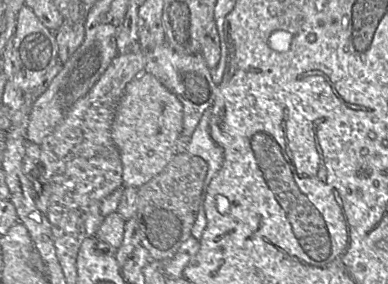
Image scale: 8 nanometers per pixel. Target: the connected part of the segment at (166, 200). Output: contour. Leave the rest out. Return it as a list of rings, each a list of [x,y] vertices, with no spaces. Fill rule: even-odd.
[[[187,152],[175,155],[166,167],[149,182],[137,189],[137,216],[140,229],[140,245],[149,253],[152,261],[170,259],[191,237],[191,230],[203,209],[205,196],[205,178],[208,164],[199,156]]]

